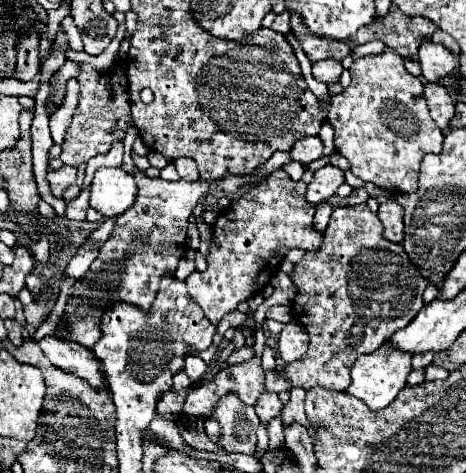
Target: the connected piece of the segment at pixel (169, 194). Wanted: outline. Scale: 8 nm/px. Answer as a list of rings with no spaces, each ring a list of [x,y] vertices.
[[[276,151],[264,165],[258,167],[252,175],[228,175],[224,179],[198,179],[198,181],[160,181],[150,179],[140,173],[138,199],[134,207],[130,207],[122,217],[118,217],[110,239],[102,245],[100,255],[94,259],[90,269],[82,279],[76,279],[72,285],[72,295],[68,297],[64,309],[64,325],[66,333],[72,341],[92,349],[94,343],[102,337],[100,323],[102,315],[116,303],[128,303],[138,309],[148,311],[156,299],[160,281],[166,275],[174,275],[180,257],[186,253],[186,229],[188,219],[198,205],[202,195],[214,191],[236,193],[242,185],[260,183],[266,175],[274,173],[282,165],[290,163],[292,157],[288,151]]]

